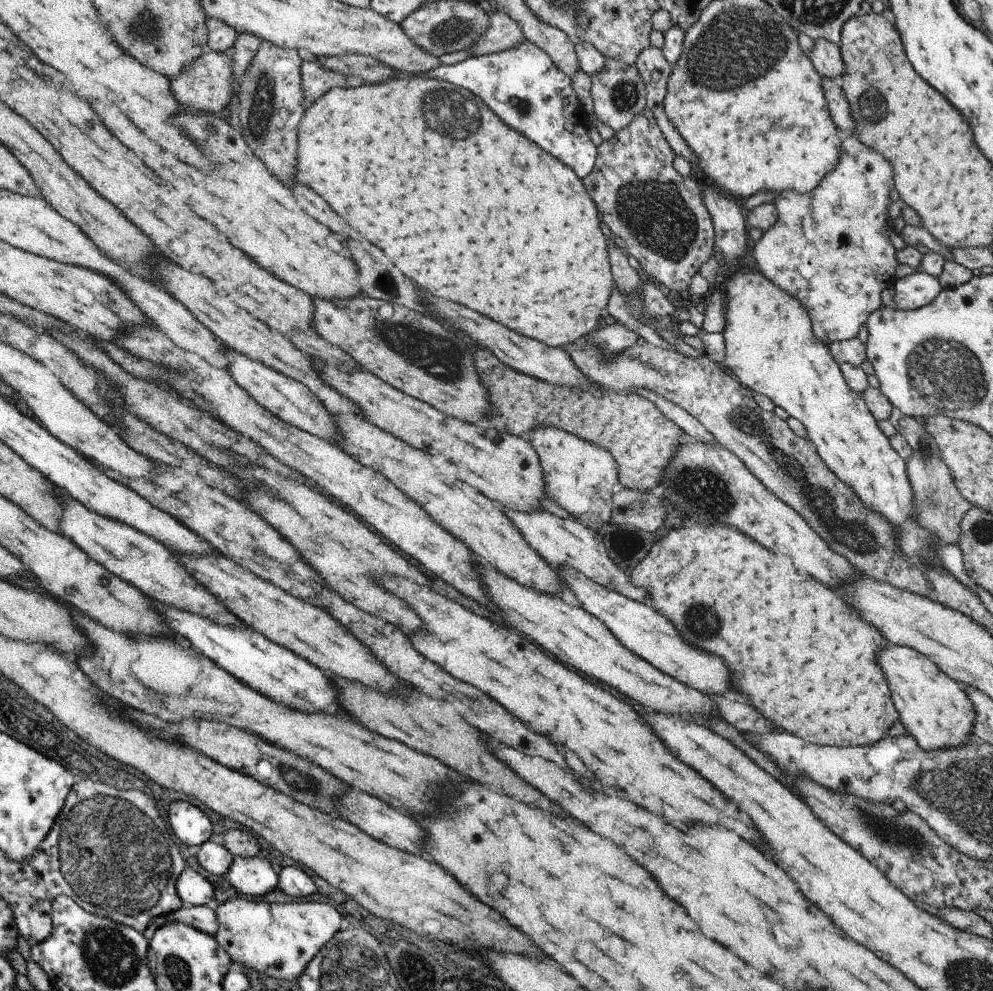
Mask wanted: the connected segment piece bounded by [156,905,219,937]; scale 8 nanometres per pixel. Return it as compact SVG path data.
M213 905L184 906L179 911L172 912L172 916L160 914L160 920L156 920L156 926L162 928L168 922L181 922L202 932L208 932L215 936L219 924Z

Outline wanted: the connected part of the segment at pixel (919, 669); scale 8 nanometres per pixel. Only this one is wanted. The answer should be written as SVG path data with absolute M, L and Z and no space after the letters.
M890 644L879 652L877 663L887 678L899 721L922 750L957 749L974 740L975 706L964 686L949 678L933 660L913 648Z

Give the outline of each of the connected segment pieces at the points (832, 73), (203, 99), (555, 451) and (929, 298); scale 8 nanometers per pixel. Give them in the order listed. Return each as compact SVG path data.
M816 39L810 58L814 68L822 77L838 81L838 78L846 72L840 49L833 42Z
M224 51L204 52L194 63L187 65L182 75L169 78L169 88L185 113L225 114L235 94L233 58Z
M540 425L526 436L542 465L547 498L556 500L584 526L594 528L611 522L612 495L620 490L618 463L608 450L561 428Z
M922 270L897 279L892 287L895 290L894 302L902 310L914 310L930 304L943 289L935 276Z

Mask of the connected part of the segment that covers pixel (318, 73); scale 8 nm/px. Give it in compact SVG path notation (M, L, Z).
M307 56L303 64L303 89L307 103L317 101L334 87L359 87L365 83L363 78L343 75L324 68L314 57Z

